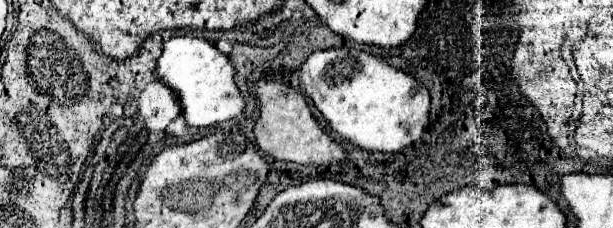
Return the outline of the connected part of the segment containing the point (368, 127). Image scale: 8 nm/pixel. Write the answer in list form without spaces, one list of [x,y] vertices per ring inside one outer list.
[[[354,46],[316,50],[300,70],[300,90],[312,98],[334,132],[372,152],[400,152],[428,126],[430,92],[410,74]]]

